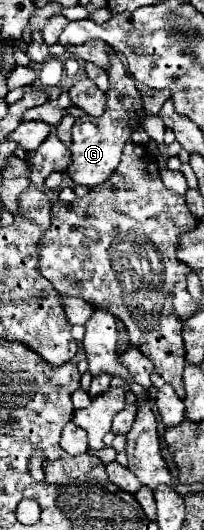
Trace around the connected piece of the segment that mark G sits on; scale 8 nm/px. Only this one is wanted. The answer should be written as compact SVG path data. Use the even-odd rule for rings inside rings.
M112 55L110 59L110 67L108 67L108 79L110 79L110 89L108 89L108 103L106 103L106 111L102 117L82 117L78 119L78 123L72 127L72 163L68 167L68 175L80 183L80 185L88 185L88 187L96 187L98 183L104 183L106 179L110 179L110 175L116 171L118 163L120 163L120 153L124 149L124 145L132 139L132 133L142 127L142 119L146 115L144 109L144 101L142 101L142 93L136 89L134 79L128 75L128 71L124 69L122 61Z

